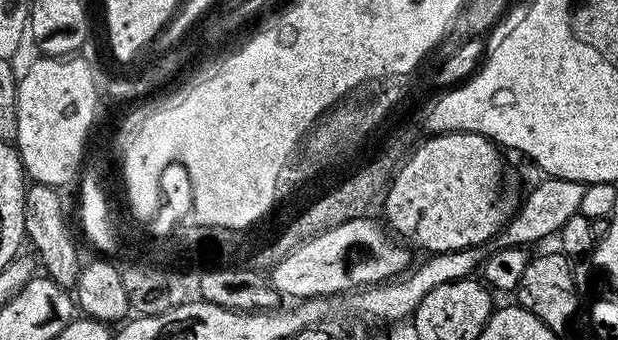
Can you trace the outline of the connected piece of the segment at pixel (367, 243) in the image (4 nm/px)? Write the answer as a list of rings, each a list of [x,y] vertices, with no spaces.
[[[358,216],[356,220],[333,226],[333,230],[325,230],[325,234],[317,234],[270,269],[270,285],[287,298],[335,298],[403,275],[412,267],[412,249],[380,224],[374,224],[367,216]]]

